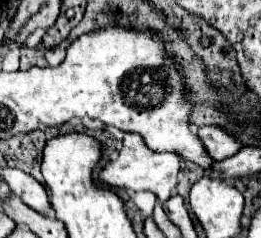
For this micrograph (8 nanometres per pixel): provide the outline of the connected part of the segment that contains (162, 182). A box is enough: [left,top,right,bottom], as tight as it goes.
[100,133,182,203]

